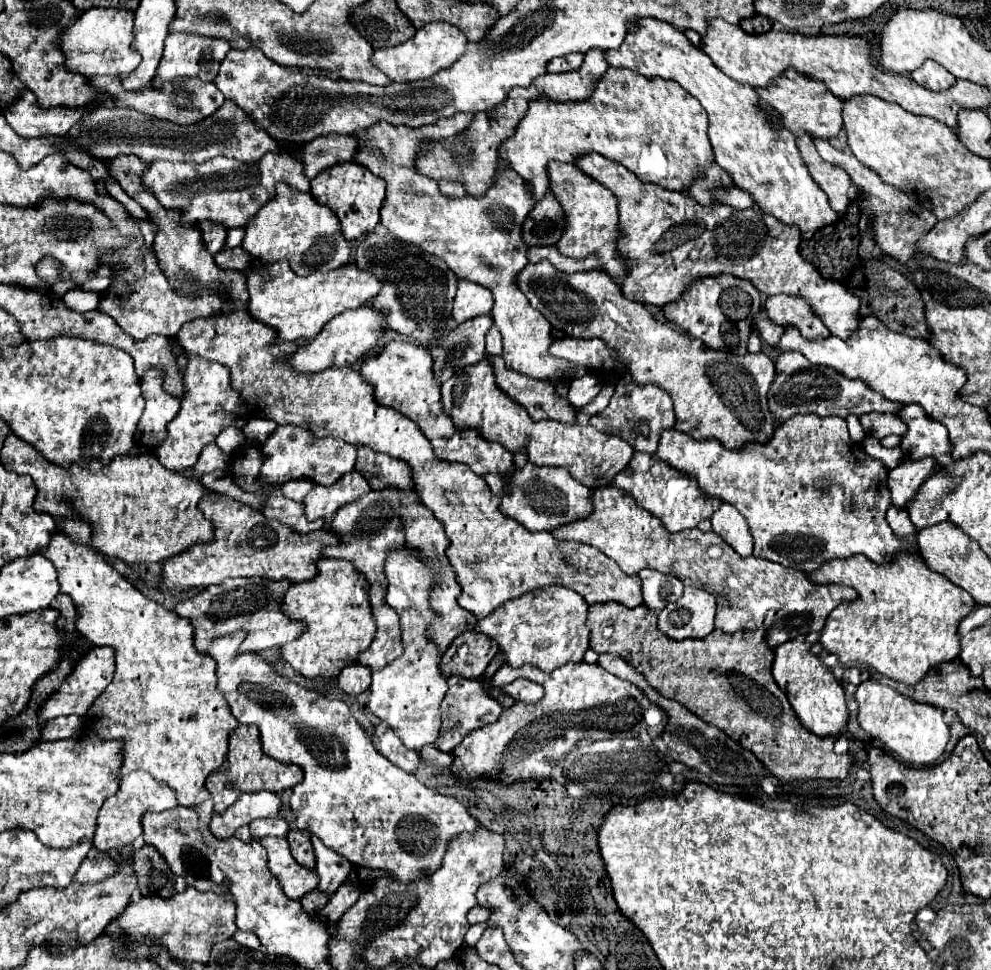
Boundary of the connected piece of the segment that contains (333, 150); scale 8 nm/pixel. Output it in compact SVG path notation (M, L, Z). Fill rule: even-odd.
M331 133L329 137L317 137L311 143L301 145L299 155L303 157L307 177L313 179L329 165L335 165L341 161L353 161L357 149L359 149L357 135Z

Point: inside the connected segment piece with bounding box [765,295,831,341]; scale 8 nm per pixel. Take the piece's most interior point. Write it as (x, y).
(784, 310)

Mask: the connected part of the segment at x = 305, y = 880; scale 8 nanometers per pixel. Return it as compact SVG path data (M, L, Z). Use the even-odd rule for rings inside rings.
M263 837L261 845L269 855L269 871L277 877L283 893L289 899L301 899L305 893L317 889L317 873L301 867L291 851L287 839L281 837Z

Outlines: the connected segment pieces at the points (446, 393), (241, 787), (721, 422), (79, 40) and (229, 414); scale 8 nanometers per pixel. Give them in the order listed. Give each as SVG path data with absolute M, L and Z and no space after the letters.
M485 357L475 365L457 369L457 373L453 373L453 377L447 383L443 383L441 395L445 409L451 413L459 429L477 427L485 439L501 443L511 453L517 453L521 447L527 447L531 463L539 467L541 465L565 467L579 483L583 483L589 489L609 487L613 477L627 467L633 455L633 447L627 441L615 435L605 435L591 425L531 421L529 413L517 401L505 395L495 383L491 357Z
M239 725L229 737L229 753L223 767L217 773L211 773L211 777L207 779L207 791L213 795L215 813L223 813L229 805L237 801L239 793L253 793L263 789L281 793L301 781L303 781L303 773L301 769L297 769L297 765L283 765L281 761L263 753L259 729L255 725Z
M539 261L539 263L527 263L525 269L515 277L515 283L517 287L525 293L525 297L529 299L531 307L535 307L537 311L541 311L545 315L545 319L555 327L555 329L561 329L565 331L569 337L577 337L577 339L603 339L609 347L617 349L621 361L625 363L625 367L629 367L629 373L633 377L633 381L641 387L645 385L657 385L661 387L663 391L667 391L673 399L673 405L675 405L675 413L677 413L677 431L681 433L687 433L695 439L717 439L721 441L721 445L725 445L727 449L741 449L743 445L747 443L769 443L773 433L775 433L775 419L773 415L769 413L769 405L767 405L767 395L769 395L769 385L773 383L773 377L775 377L775 363L765 355L765 353L747 353L745 357L739 357L739 355L733 355L733 353L725 353L725 351L713 351L709 347L705 347L705 343L701 343L701 339L693 339L691 335L687 333L681 333L681 331L675 331L671 325L667 323L659 323L651 317L651 313L639 303L639 301L633 301L629 297L623 295L621 287L603 271L579 271L579 273L563 273L563 271L557 271L549 261Z
M89 9L63 31L61 49L67 57L67 69L85 77L125 75L141 63L141 55L133 49L133 13L125 13L125 9Z
M187 355L187 369L183 375L185 395L181 401L181 411L167 425L167 439L157 447L155 457L161 461L165 469L185 471L197 463L201 449L215 441L215 437L229 425L241 425L249 417L245 401L241 401L241 393L231 387L231 373L221 363L205 361L203 357Z

